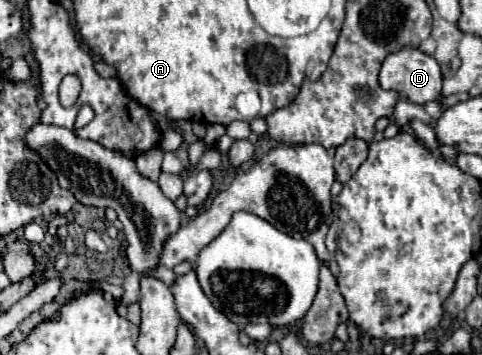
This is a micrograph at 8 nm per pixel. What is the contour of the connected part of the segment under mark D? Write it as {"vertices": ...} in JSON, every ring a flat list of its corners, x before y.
{"vertices":[[402,47,396,53,390,53,380,69,378,81,384,89,392,89,392,91,402,91,402,95,418,105,424,105,428,101,440,99,442,97,442,73,440,73,440,65,432,55,426,55,420,49,414,47]]}

